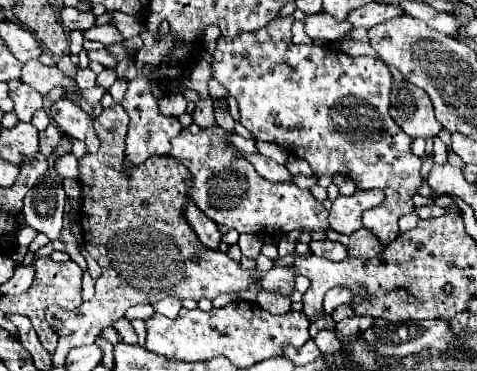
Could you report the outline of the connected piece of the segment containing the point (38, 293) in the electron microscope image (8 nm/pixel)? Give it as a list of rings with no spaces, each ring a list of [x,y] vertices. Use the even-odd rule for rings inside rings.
[[[38,258],[34,262],[34,268],[36,268],[36,276],[34,276],[34,282],[32,286],[28,288],[28,292],[24,292],[20,296],[20,314],[28,316],[32,320],[32,326],[42,342],[42,346],[52,354],[56,350],[56,342],[58,342],[58,336],[52,332],[50,324],[46,322],[46,316],[44,316],[44,310],[52,304],[60,306],[60,308],[66,308],[66,310],[74,310],[82,304],[82,268],[76,264],[76,262],[54,262],[52,258]]]

